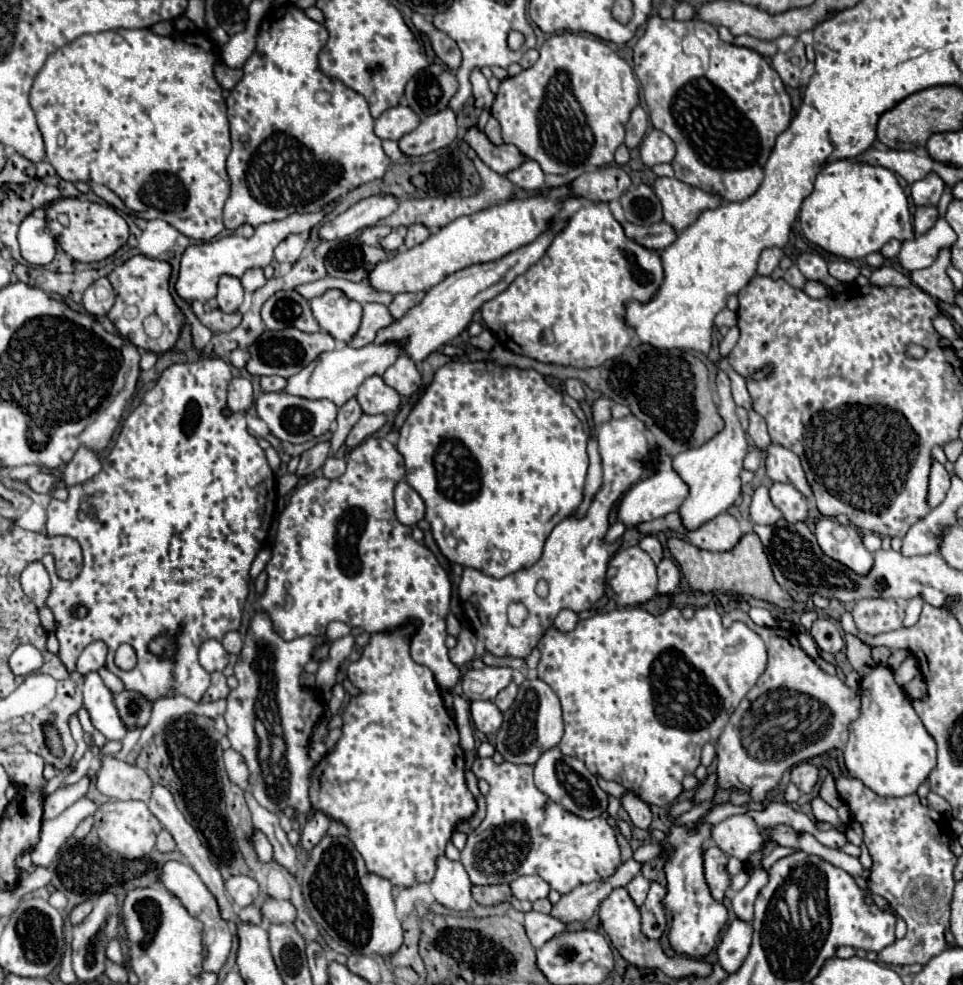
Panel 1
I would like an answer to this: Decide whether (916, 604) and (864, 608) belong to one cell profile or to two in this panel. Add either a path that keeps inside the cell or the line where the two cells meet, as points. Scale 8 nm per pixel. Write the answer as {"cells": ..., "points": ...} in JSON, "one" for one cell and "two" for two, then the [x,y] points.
{"cells":"two","points":[[902,605],[903,611],[905,612],[905,618],[902,622],[902,628]]}

